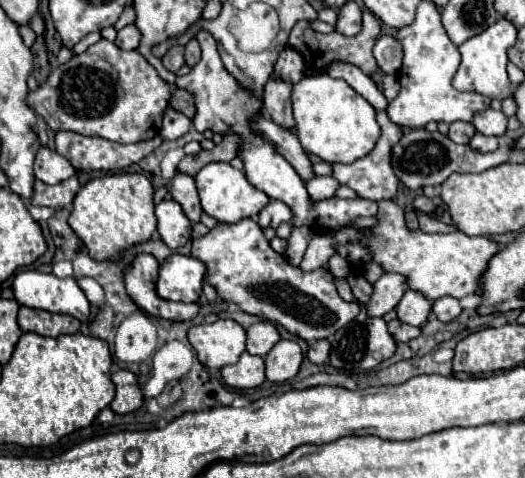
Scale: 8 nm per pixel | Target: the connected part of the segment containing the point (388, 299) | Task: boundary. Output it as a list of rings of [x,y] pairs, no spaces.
[[[383,274],[375,284],[373,284],[373,294],[369,302],[365,304],[365,310],[369,316],[383,316],[391,312],[397,302],[401,300],[401,294],[407,290],[405,278],[401,274]]]

